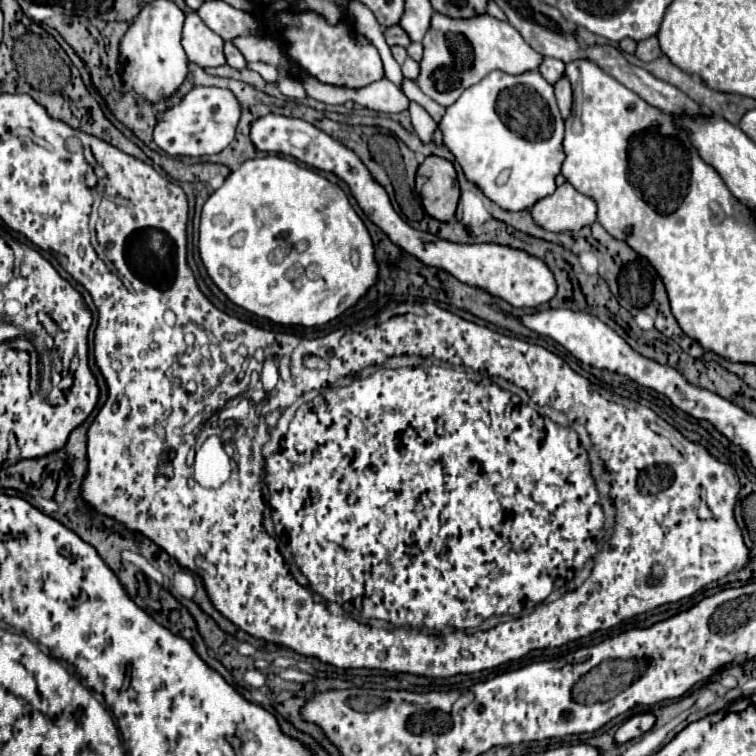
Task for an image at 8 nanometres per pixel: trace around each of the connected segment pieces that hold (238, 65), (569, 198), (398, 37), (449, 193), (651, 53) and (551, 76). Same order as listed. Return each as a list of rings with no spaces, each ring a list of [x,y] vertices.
[[[228,41],[224,45],[224,55],[226,55],[226,63],[234,69],[244,69],[248,63],[244,61],[244,57],[240,57],[240,51],[236,49],[236,45],[232,45],[232,41]]]
[[[570,183],[560,185],[552,195],[540,199],[530,209],[534,223],[554,233],[580,231],[592,225],[596,221],[596,211],[594,199],[582,195]]]
[[[394,25],[394,27],[384,29],[384,39],[386,39],[388,45],[402,45],[402,47],[408,47],[410,45],[410,39],[404,33],[404,29],[400,29],[400,25]]]
[[[434,155],[426,157],[418,167],[416,191],[422,197],[422,205],[432,219],[444,223],[452,221],[460,199],[460,187],[456,169],[450,161]]]
[[[650,37],[646,41],[640,41],[638,47],[636,47],[636,53],[634,53],[640,61],[654,61],[662,55],[660,51],[660,45],[658,45],[658,39],[656,37]]]
[[[546,57],[544,63],[540,65],[540,75],[542,75],[550,85],[556,85],[556,81],[558,81],[560,77],[564,77],[564,69],[566,69],[564,61]]]

